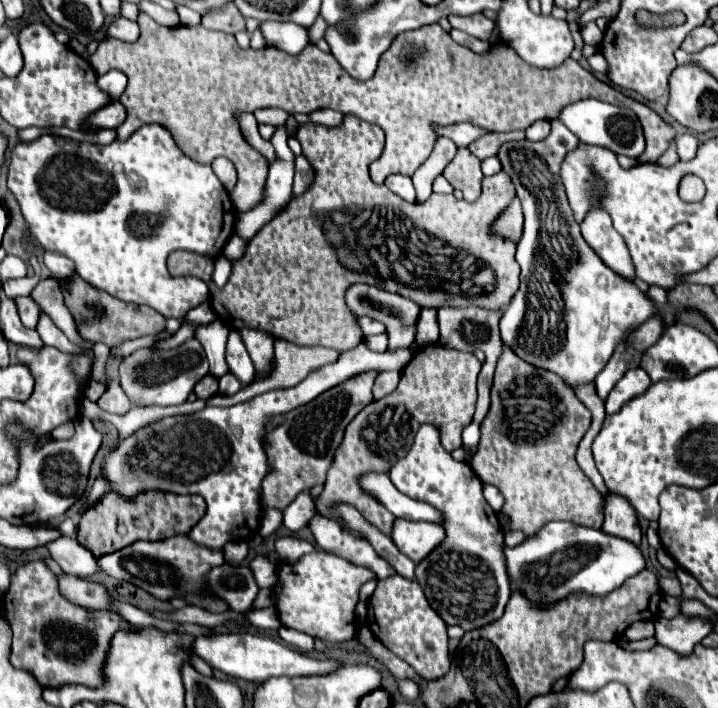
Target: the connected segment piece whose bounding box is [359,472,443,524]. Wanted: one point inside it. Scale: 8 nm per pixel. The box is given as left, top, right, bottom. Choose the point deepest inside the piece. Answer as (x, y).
(377, 485)

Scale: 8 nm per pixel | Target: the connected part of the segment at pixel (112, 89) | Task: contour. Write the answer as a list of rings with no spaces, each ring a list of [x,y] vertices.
[[[111,70],[97,79],[98,87],[103,88],[105,92],[109,92],[113,96],[121,96],[127,86],[127,82],[126,75],[118,70]]]

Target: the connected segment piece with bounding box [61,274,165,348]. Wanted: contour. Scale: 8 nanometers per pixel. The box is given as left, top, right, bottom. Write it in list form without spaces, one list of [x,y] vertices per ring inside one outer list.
[[[73,274],[69,280],[61,282],[61,290],[65,296],[65,304],[71,310],[73,318],[79,322],[79,334],[89,342],[105,342],[109,348],[117,346],[123,340],[133,340],[141,336],[155,336],[165,332],[165,316],[155,312],[149,306],[135,306],[125,304],[123,300],[109,296],[103,290],[93,288],[91,284],[83,282],[77,274]]]

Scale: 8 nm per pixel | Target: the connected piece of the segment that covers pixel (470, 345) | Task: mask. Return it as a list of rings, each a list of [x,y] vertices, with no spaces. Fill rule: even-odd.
[[[467,306],[467,308],[439,308],[439,328],[441,336],[445,338],[445,344],[455,350],[463,352],[473,352],[473,350],[482,350],[486,359],[482,364],[481,371],[477,379],[477,410],[475,410],[475,422],[481,422],[487,412],[491,401],[490,392],[493,382],[493,376],[503,352],[503,342],[499,340],[499,320],[503,316],[503,310],[487,310],[487,308],[477,308],[477,306]]]

